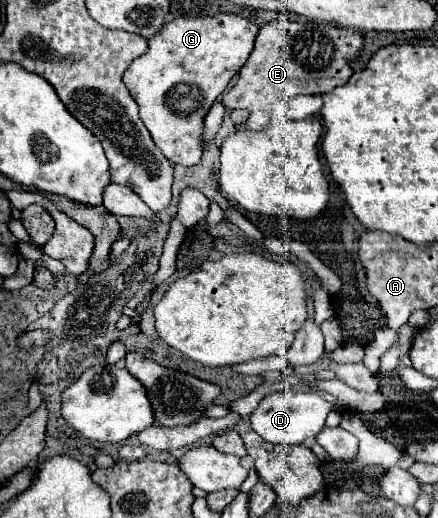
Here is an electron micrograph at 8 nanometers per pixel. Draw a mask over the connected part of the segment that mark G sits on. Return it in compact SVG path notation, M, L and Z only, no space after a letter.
M177 16L149 40L149 48L125 72L123 82L139 104L139 116L173 164L195 166L203 154L203 118L253 52L257 26L243 16Z

